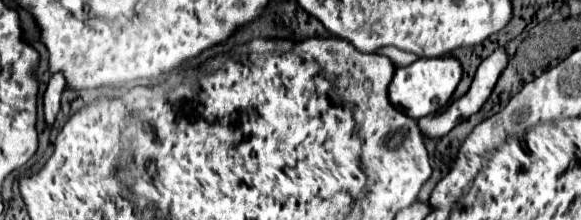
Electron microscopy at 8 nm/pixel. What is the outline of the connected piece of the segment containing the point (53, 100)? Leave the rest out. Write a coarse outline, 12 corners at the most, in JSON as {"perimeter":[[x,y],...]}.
{"perimeter":[[53,73],[43,95],[45,121],[53,125],[65,89],[63,73]]}

